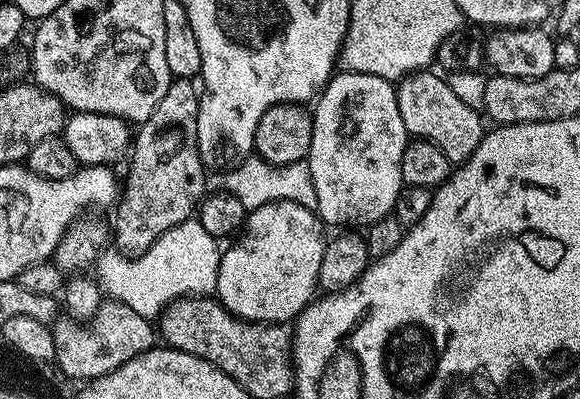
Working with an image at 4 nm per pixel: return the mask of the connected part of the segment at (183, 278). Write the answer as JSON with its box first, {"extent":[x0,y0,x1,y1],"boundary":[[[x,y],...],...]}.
{"extent":[97,219,221,319],"boundary":[[[198,219],[177,223],[177,227],[165,231],[153,247],[134,259],[124,260],[127,261],[124,265],[115,265],[116,254],[109,252],[104,252],[97,261],[97,281],[102,292],[108,298],[125,303],[125,307],[133,307],[137,315],[148,319],[158,318],[179,297],[211,295],[217,287],[221,245],[205,227],[201,227]]]}

